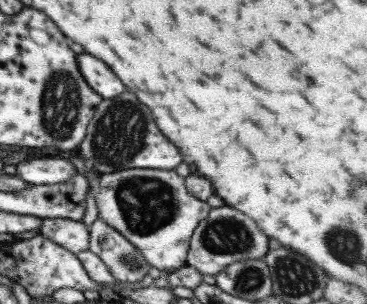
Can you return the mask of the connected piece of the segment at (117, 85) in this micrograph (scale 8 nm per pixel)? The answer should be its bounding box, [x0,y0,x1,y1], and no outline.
[78,53,126,99]

